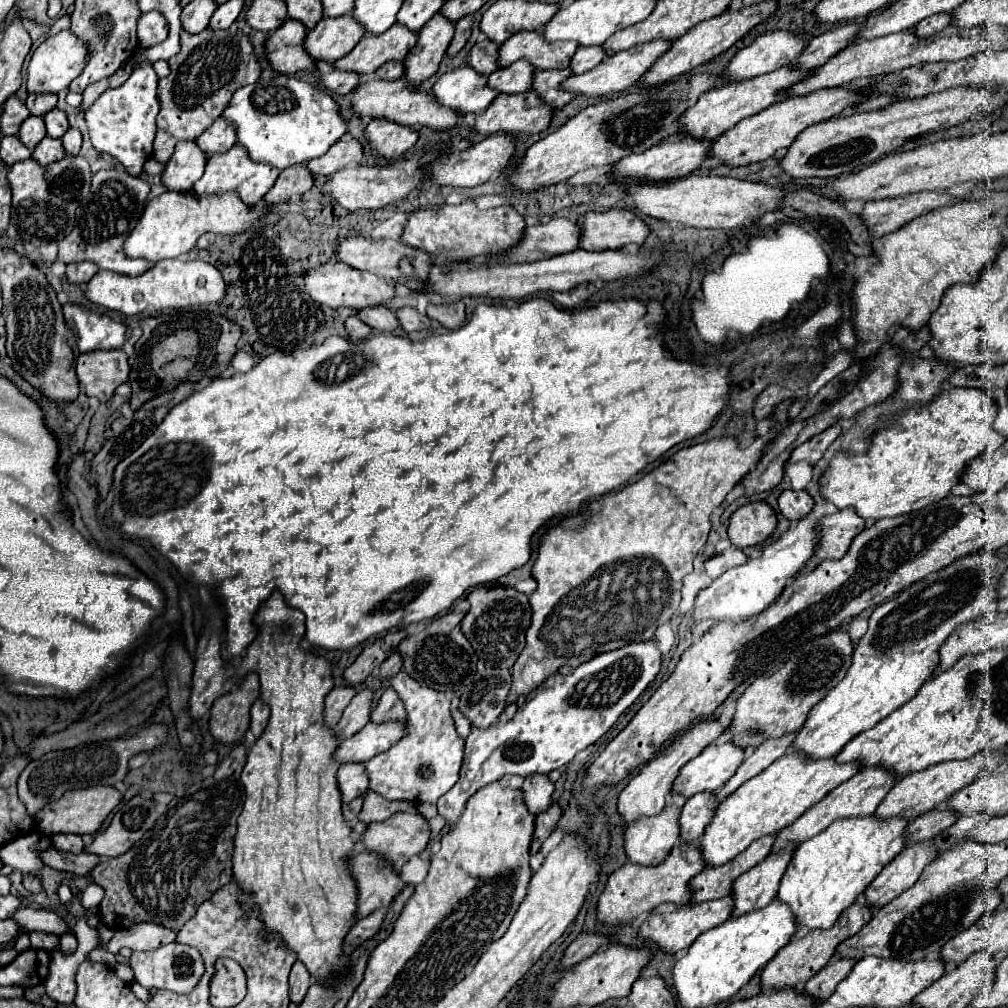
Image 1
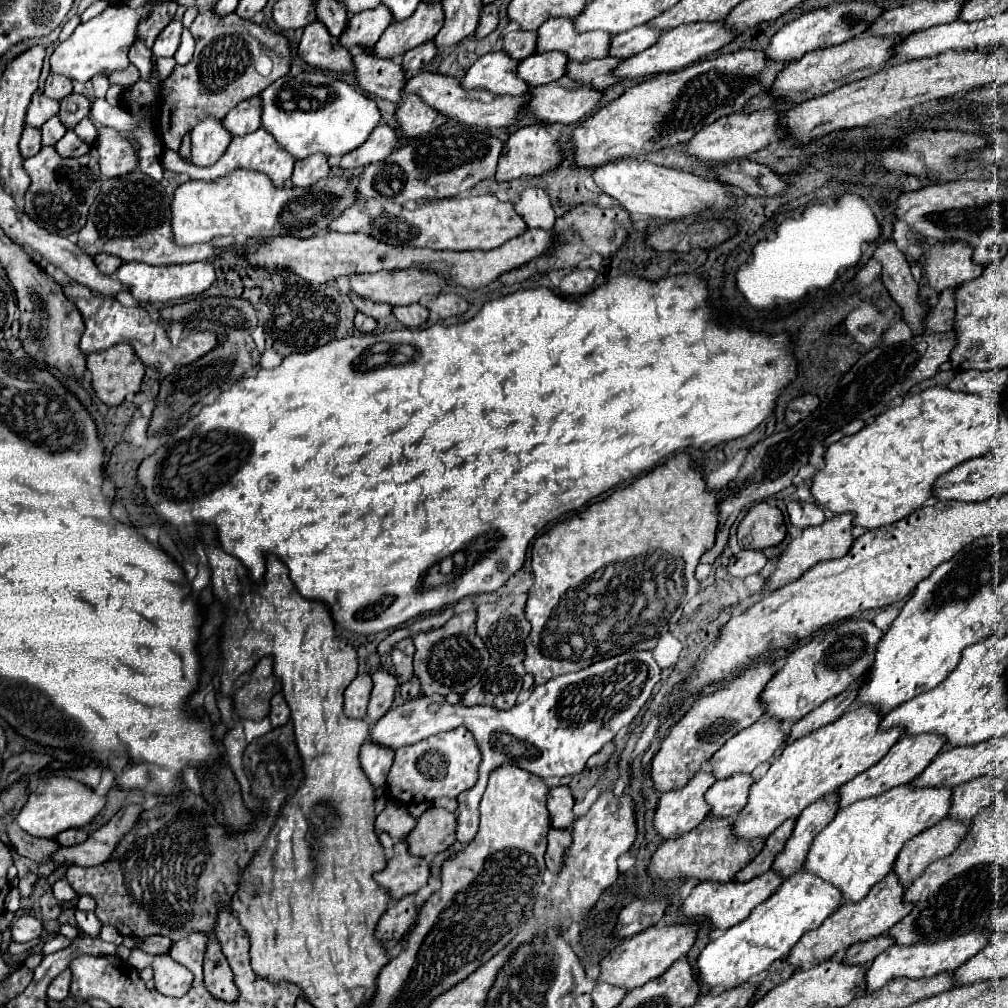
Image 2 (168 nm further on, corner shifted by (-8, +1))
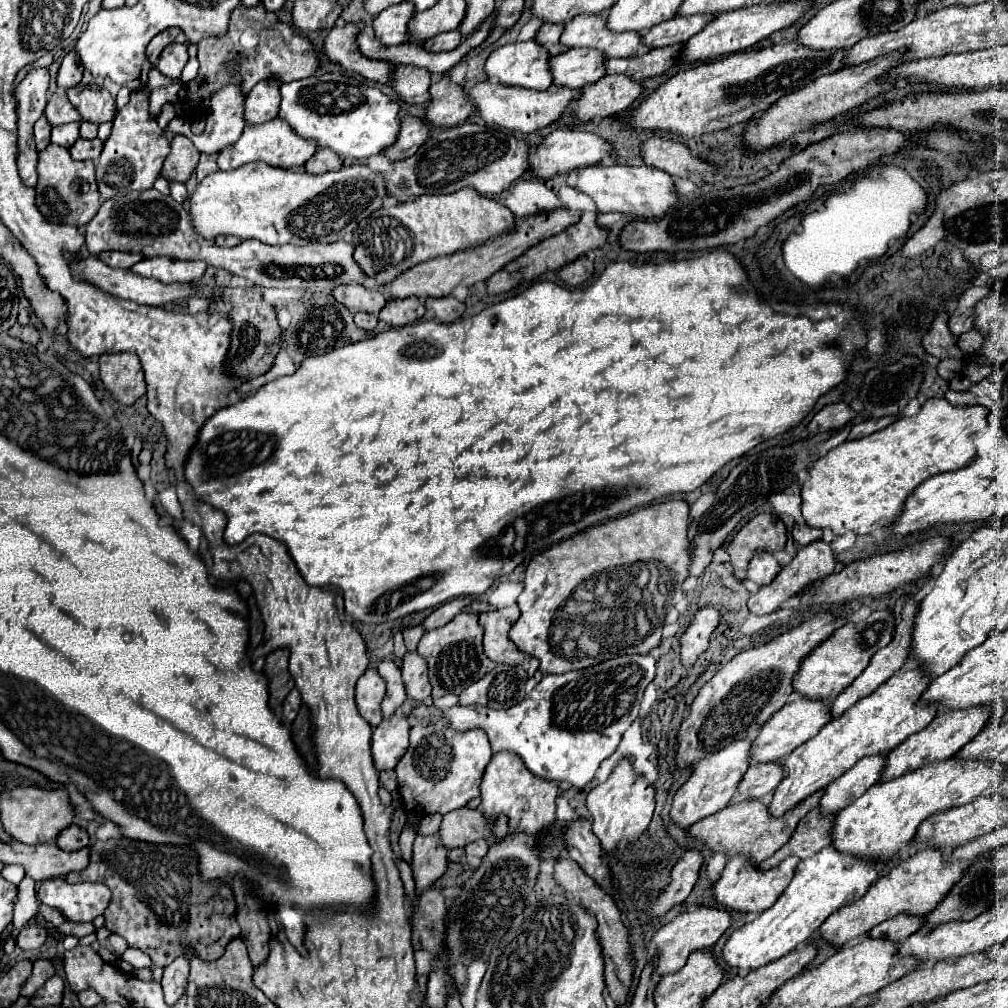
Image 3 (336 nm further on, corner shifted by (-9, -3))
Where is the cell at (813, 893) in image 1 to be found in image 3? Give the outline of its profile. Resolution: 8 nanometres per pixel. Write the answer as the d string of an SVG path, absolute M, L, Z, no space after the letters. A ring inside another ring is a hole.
M947 758L927 764L919 770L903 774L893 780L871 786L863 796L853 800L843 812L839 812L833 826L833 846L841 852L849 852L863 858L885 860L891 864L899 860L901 848L905 848L919 824L935 812L943 812L961 804L969 804L975 796L981 796L995 780L1005 778L1005 766L995 760L961 760Z

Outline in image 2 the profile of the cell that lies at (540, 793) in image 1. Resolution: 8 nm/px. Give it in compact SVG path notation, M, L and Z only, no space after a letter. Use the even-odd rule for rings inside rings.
M554 786L548 792L548 812L554 828L568 828L572 822L574 798L568 786Z

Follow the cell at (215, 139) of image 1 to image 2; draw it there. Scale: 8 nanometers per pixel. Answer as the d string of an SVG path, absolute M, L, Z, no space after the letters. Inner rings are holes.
M254 96L240 102L234 110L226 114L222 122L232 136L246 136L258 130L260 128L260 98Z

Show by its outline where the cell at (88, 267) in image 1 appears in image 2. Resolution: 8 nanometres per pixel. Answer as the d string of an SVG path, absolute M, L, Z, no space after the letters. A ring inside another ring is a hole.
M98 254L98 256L94 258L94 262L98 264L98 270L100 270L102 274L108 274L108 276L112 276L112 274L118 270L118 266L122 264L120 258L108 256L108 254Z

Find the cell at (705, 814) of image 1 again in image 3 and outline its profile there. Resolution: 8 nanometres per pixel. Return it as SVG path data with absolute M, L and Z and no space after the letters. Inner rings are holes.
M779 762L751 764L737 792L749 798L765 798L767 794L773 794L777 782L781 780L783 780L783 768Z

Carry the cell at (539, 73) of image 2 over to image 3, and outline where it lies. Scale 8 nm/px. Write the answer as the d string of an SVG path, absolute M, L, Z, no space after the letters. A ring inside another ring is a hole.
M571 48L565 54L557 54L551 58L551 74L555 86L567 88L583 88L591 82L597 82L607 74L603 54L599 50L587 48Z

